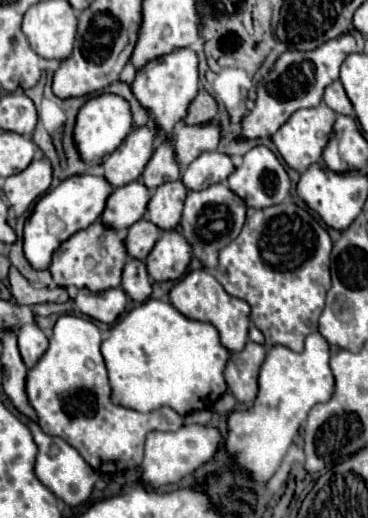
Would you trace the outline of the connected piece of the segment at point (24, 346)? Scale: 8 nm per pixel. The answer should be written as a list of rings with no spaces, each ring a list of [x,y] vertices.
[[[36,322],[22,324],[16,334],[18,334],[18,348],[22,354],[22,360],[28,368],[32,368],[32,364],[36,364],[36,360],[46,352],[48,338]]]

